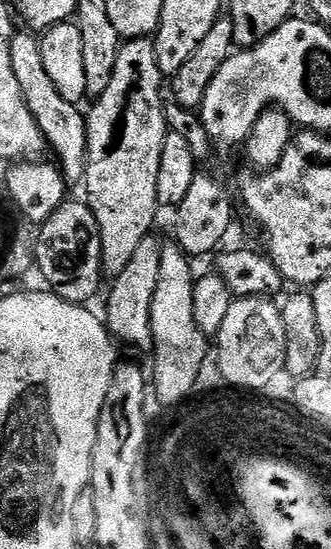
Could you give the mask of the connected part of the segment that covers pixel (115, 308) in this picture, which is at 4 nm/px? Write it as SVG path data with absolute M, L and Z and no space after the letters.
M150 234L139 242L139 246L127 262L123 274L112 277L109 288L109 301L105 304L103 319L114 341L130 344L139 351L148 353L153 347L151 334L151 302L155 298L155 290L159 286L159 266L161 265L162 241L156 240L156 235Z

